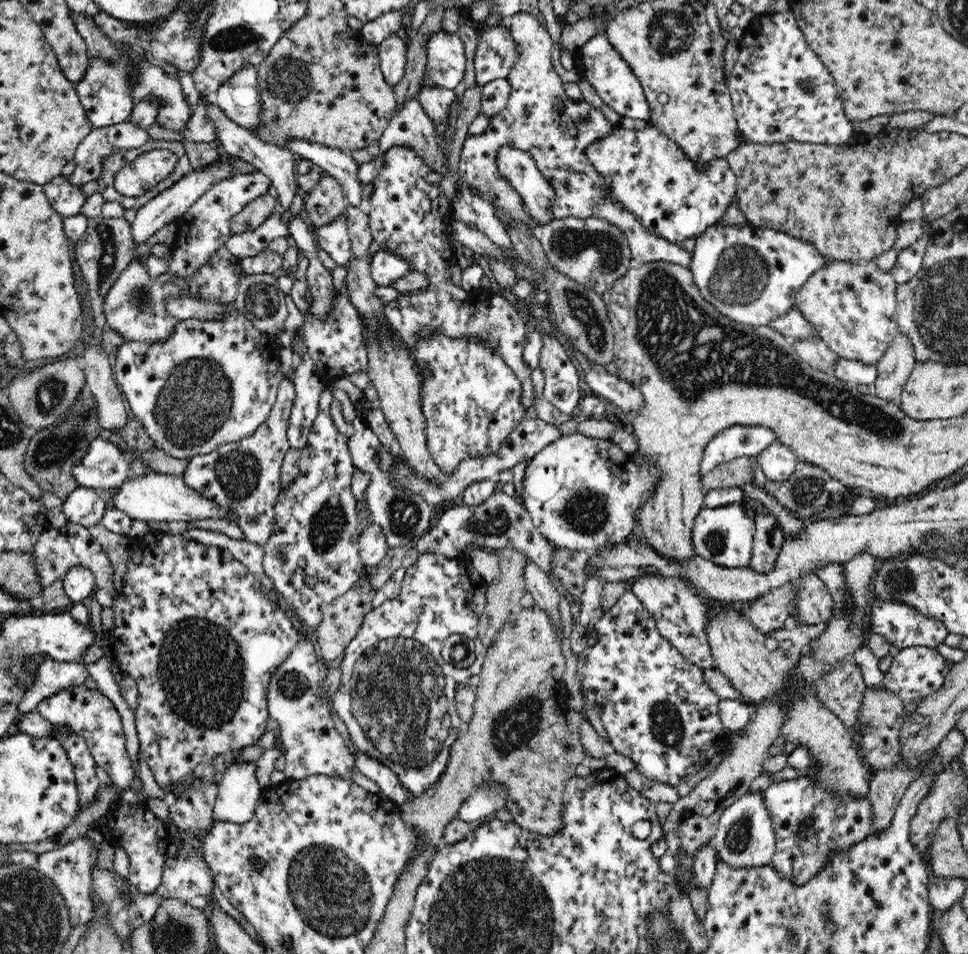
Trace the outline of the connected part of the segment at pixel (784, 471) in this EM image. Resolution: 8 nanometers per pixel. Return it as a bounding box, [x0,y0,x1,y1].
[758,442,797,484]

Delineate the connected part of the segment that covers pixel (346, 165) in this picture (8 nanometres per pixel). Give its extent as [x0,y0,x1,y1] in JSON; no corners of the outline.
[284,138,365,208]

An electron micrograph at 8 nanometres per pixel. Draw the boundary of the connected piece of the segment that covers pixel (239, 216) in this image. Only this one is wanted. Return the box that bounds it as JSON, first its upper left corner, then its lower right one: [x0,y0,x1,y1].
[229,193,278,234]

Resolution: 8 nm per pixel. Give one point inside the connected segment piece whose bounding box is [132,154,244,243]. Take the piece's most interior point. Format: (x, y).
(171, 203)

